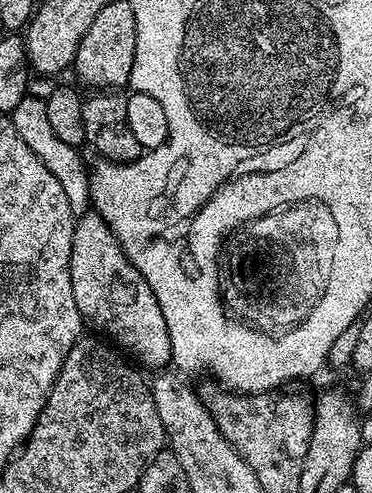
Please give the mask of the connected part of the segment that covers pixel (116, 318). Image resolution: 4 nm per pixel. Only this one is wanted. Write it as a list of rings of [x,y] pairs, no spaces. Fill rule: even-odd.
[[[94,211],[76,220],[73,249],[70,251],[70,280],[73,281],[77,309],[86,324],[92,324],[98,334],[107,333],[113,337],[120,348],[125,347],[153,371],[162,370],[170,364],[168,326],[161,307],[140,271],[124,257],[107,223]]]

